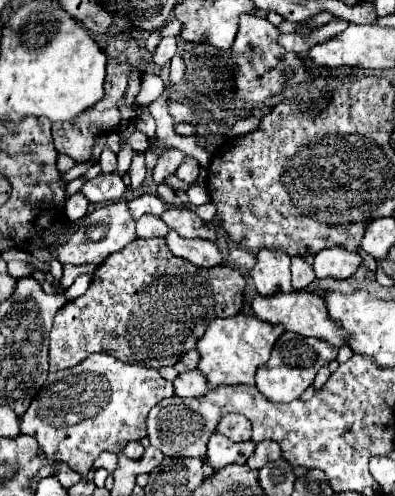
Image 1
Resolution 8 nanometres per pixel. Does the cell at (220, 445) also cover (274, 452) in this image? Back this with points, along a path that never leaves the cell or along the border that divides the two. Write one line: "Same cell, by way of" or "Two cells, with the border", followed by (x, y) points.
Two cells, with the border (246, 464), (246, 462), (250, 459), (250, 456), (254, 453), (254, 450), (256, 449), (257, 445)

